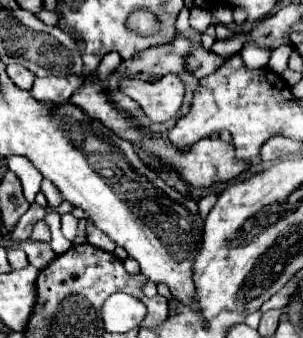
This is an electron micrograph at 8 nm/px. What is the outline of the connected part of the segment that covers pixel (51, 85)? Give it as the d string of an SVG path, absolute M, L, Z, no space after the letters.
M52 77L52 79L36 79L32 87L32 97L48 107L62 105L70 99L72 91L84 83L86 77Z

